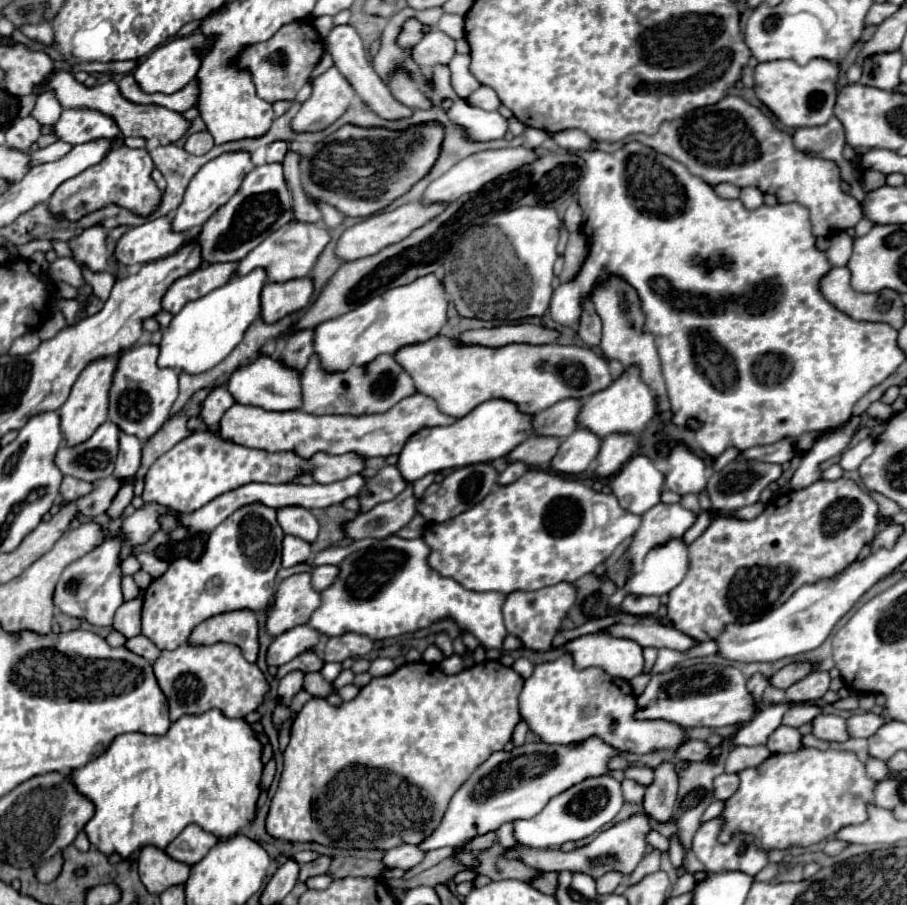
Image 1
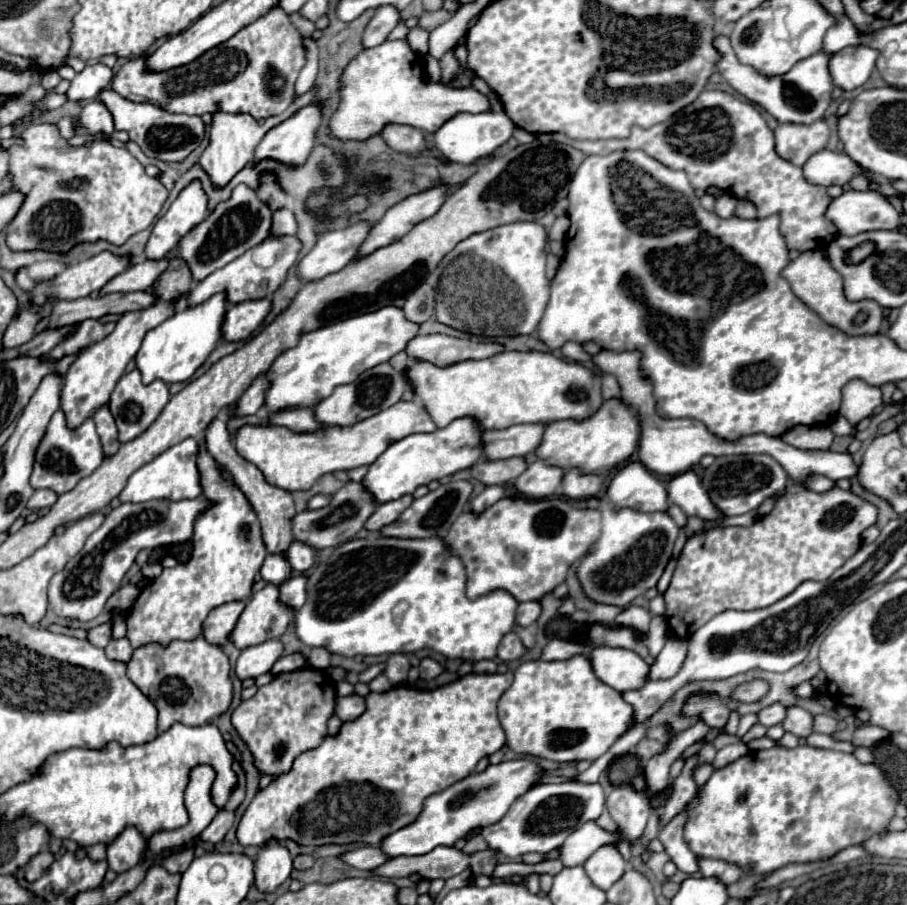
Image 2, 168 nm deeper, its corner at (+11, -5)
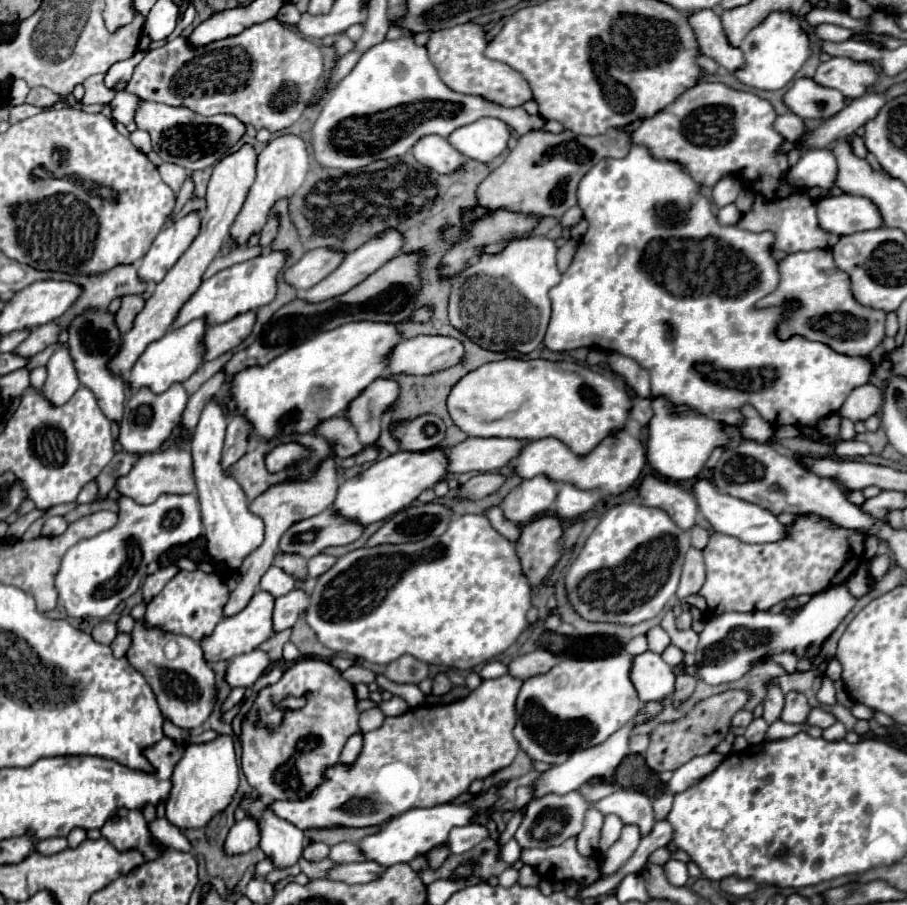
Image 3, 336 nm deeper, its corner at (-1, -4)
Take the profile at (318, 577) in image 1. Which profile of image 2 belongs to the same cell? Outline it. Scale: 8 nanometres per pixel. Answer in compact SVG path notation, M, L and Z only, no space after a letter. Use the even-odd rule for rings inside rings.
M305 575L291 577L279 589L281 589L281 601L293 609L299 609L307 599L307 577Z

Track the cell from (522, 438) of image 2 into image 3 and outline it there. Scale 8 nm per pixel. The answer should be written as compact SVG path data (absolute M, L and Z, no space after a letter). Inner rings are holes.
M467 438L447 452L447 474L491 472L495 468L505 468L513 458L517 458L521 446L523 442L517 442L515 438Z

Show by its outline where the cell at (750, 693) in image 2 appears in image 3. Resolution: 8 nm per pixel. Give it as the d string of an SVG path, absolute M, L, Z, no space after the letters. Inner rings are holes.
M727 690L715 696L709 696L693 706L693 710L675 722L661 722L657 728L649 734L651 742L645 752L645 762L653 772L667 772L667 770L677 770L689 758L695 758L699 754L709 754L713 748L727 736L731 728L731 718L735 716L737 710L745 706L749 700L749 694L743 690Z

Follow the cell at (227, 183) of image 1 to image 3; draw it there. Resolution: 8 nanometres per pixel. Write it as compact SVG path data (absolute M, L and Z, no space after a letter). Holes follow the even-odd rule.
M191 212L181 220L175 220L169 228L161 230L153 240L149 252L139 262L139 278L143 282L161 282L179 256L189 248L193 238L199 234L199 214Z

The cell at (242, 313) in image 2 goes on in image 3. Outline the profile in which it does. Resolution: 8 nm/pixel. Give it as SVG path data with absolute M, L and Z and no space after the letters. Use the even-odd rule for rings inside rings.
M245 312L229 322L209 326L203 336L203 346L205 346L203 362L209 362L239 346L251 334L253 324L255 324L255 312Z

